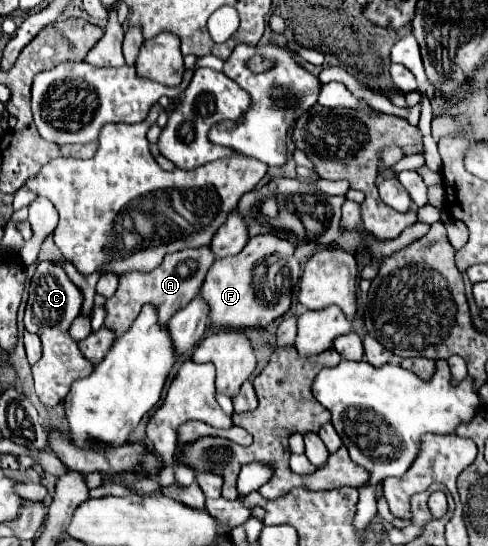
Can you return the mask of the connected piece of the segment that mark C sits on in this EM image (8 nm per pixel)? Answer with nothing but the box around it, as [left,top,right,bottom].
[25,261,93,407]

